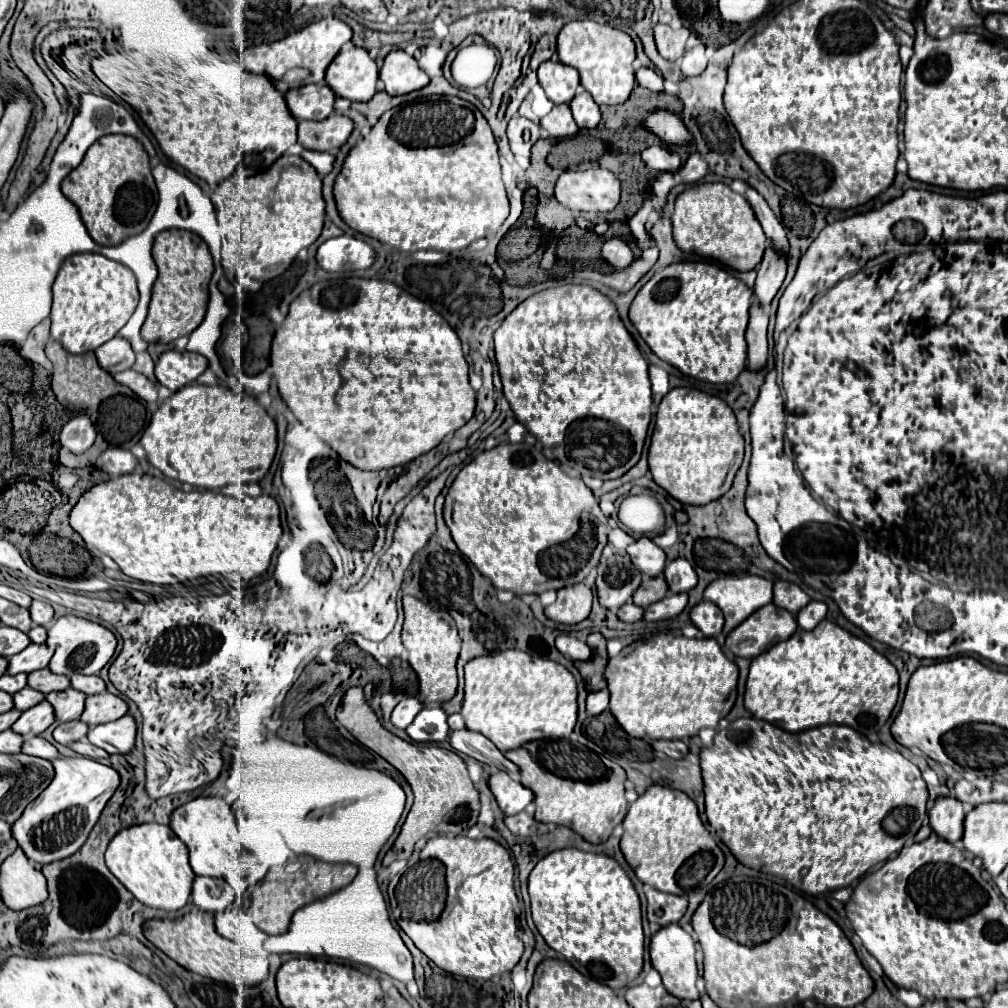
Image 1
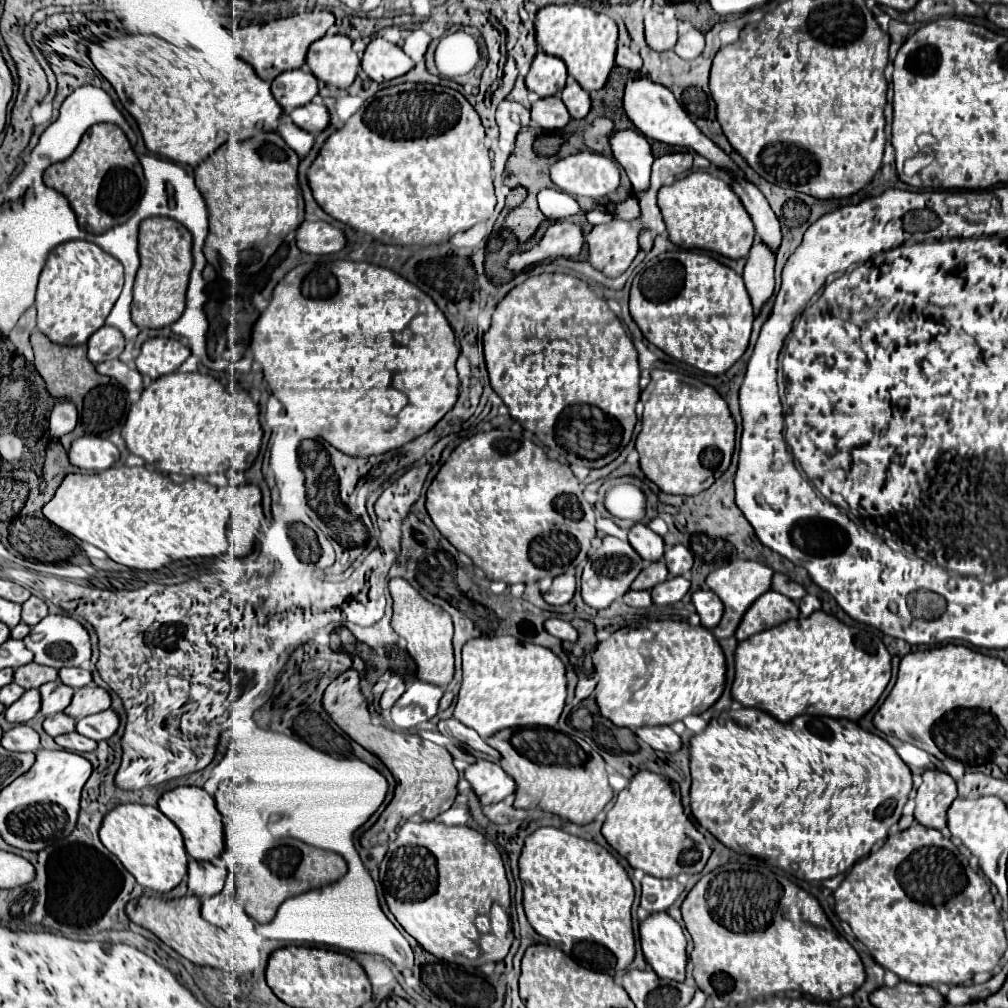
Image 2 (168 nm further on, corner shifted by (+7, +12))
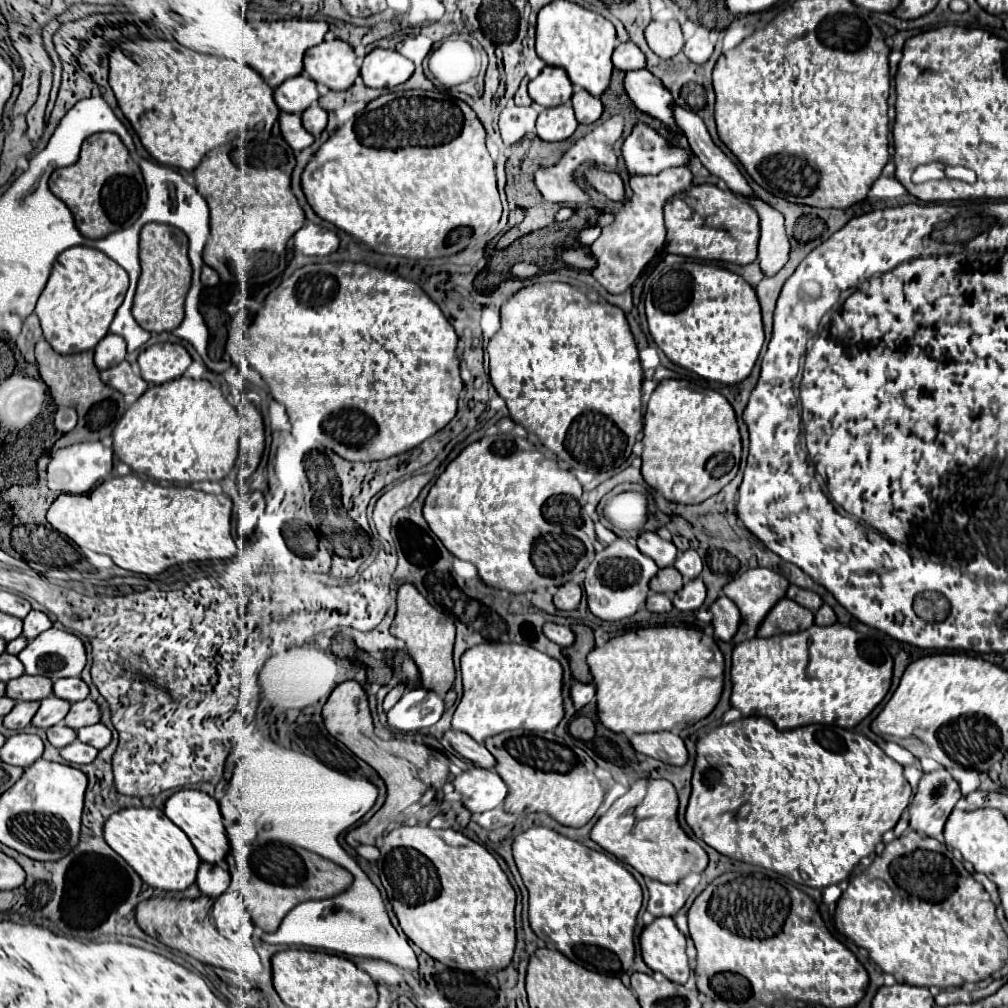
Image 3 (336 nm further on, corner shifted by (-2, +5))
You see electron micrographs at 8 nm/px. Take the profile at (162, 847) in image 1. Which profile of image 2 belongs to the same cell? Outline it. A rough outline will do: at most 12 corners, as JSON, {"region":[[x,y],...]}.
{"region":[[155,806],[113,808],[103,846],[137,884],[171,892],[187,874],[179,828]]}

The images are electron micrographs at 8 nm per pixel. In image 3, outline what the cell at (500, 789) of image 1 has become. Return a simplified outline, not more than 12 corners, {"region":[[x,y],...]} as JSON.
{"region":[[468,769],[454,789],[470,813],[502,805],[506,785],[492,769]]}

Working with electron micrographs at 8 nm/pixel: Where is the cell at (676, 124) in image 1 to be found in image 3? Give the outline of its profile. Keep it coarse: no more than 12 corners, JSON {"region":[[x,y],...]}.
{"region":[[648,69],[626,71],[624,87],[638,109],[672,131],[674,99]]}

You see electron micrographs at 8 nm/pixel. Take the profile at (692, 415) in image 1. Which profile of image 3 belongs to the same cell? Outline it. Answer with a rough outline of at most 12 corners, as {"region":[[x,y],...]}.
{"region":[[686,379],[654,389],[642,477],[702,503],[738,471],[724,395]]}

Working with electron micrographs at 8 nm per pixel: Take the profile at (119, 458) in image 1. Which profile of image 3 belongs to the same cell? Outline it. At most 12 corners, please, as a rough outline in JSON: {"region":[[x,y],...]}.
{"region":[[100,441],[50,451],[48,487],[88,493],[112,471]]}

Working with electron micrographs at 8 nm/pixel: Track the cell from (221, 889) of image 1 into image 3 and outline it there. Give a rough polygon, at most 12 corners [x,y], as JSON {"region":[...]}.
{"region":[[200,863],[196,885],[216,899],[230,887],[230,873]]}

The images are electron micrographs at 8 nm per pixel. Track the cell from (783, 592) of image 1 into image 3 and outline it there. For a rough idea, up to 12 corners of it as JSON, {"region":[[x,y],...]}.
{"region":[[788,589],[788,597],[810,609],[812,613],[822,607],[820,595],[808,589]]}

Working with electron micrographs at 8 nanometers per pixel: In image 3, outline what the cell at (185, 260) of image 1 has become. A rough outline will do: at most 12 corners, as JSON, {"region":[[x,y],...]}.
{"region":[[140,231],[132,315],[150,333],[184,319],[192,279],[186,235]]}

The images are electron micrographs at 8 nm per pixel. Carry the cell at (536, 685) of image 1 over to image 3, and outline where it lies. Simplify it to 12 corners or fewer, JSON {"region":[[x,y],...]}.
{"region":[[474,645],[452,729],[478,743],[554,731],[562,667],[530,645]]}

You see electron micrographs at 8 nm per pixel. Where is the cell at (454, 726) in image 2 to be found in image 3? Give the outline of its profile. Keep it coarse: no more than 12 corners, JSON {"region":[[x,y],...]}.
{"region":[[450,729],[444,739],[452,751],[474,767],[494,767],[484,745]]}

